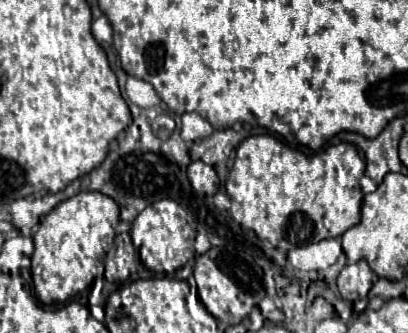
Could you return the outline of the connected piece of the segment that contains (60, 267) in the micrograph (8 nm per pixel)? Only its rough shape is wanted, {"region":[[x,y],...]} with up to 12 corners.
{"region":[[81,191],[41,219],[31,273],[43,305],[95,281],[119,205]]}

